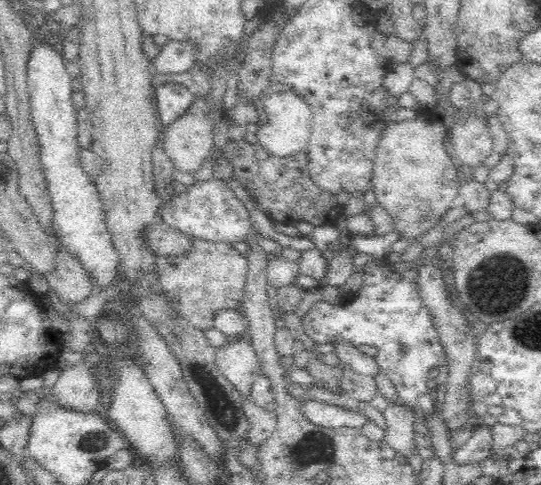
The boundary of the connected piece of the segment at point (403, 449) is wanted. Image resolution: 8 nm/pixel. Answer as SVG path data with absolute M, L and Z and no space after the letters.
M388 403L383 411L385 417L386 444L402 455L406 460L411 455L419 455L415 441L415 418L413 413L403 405Z

